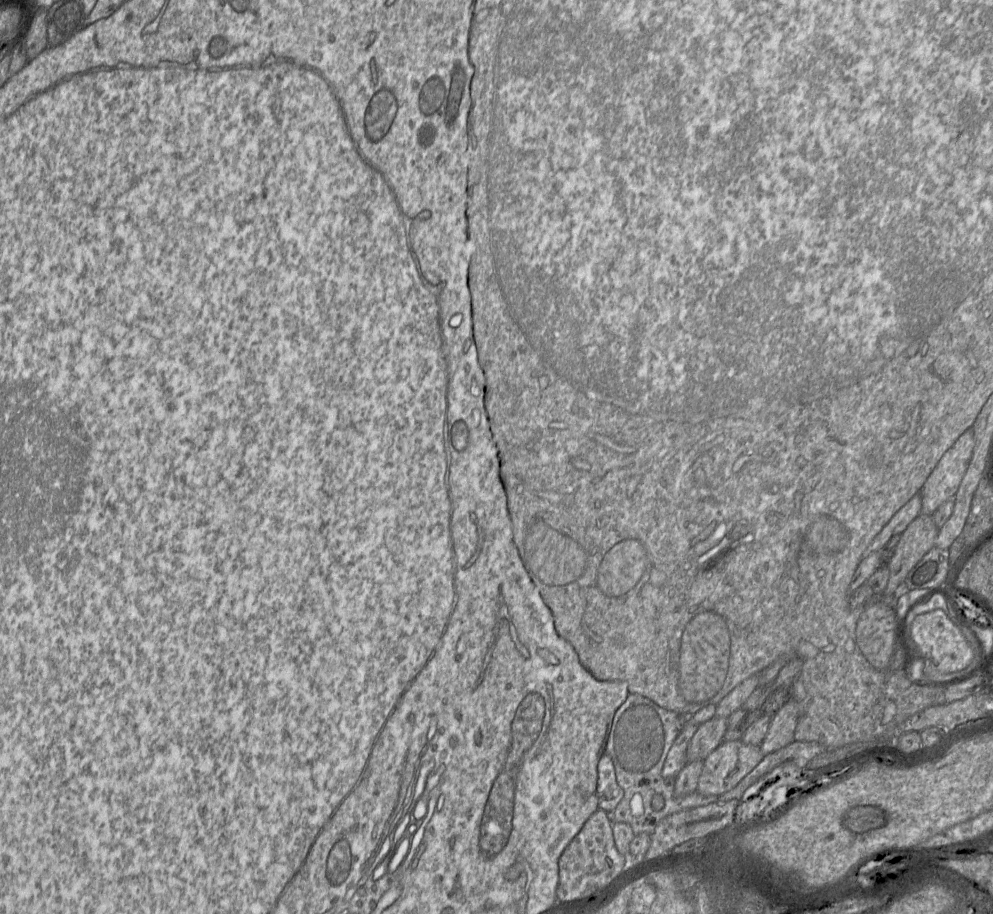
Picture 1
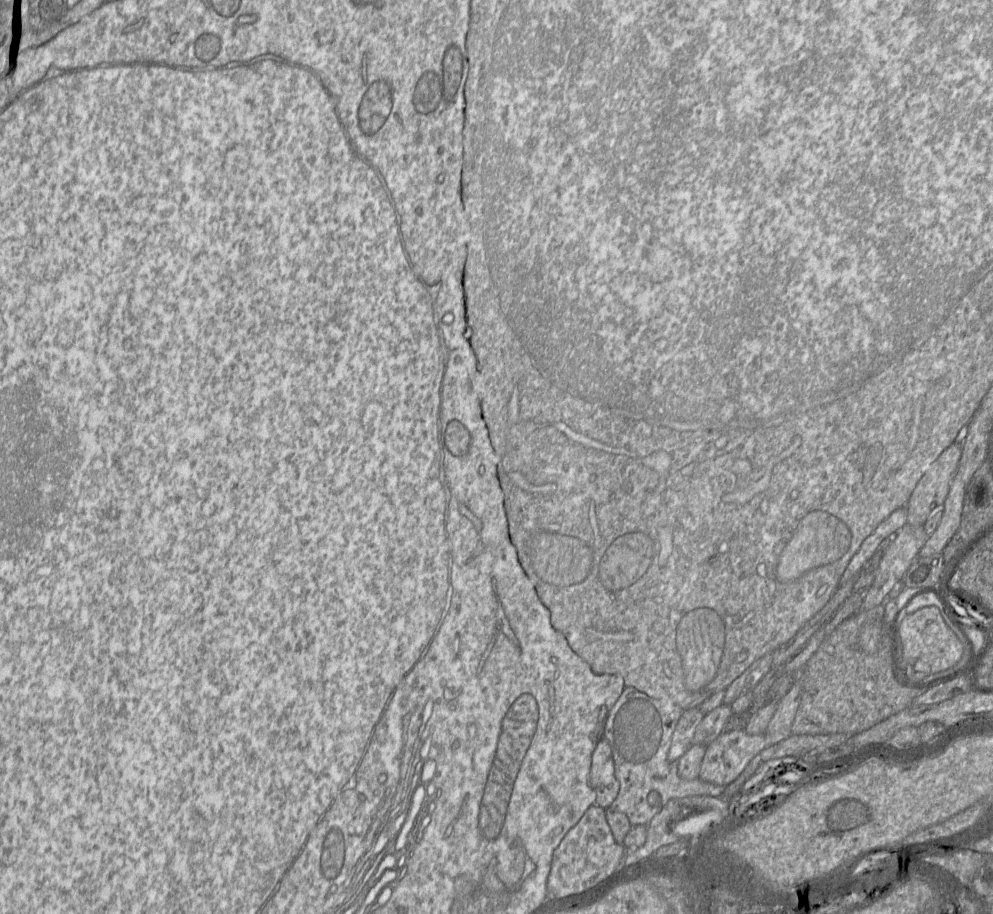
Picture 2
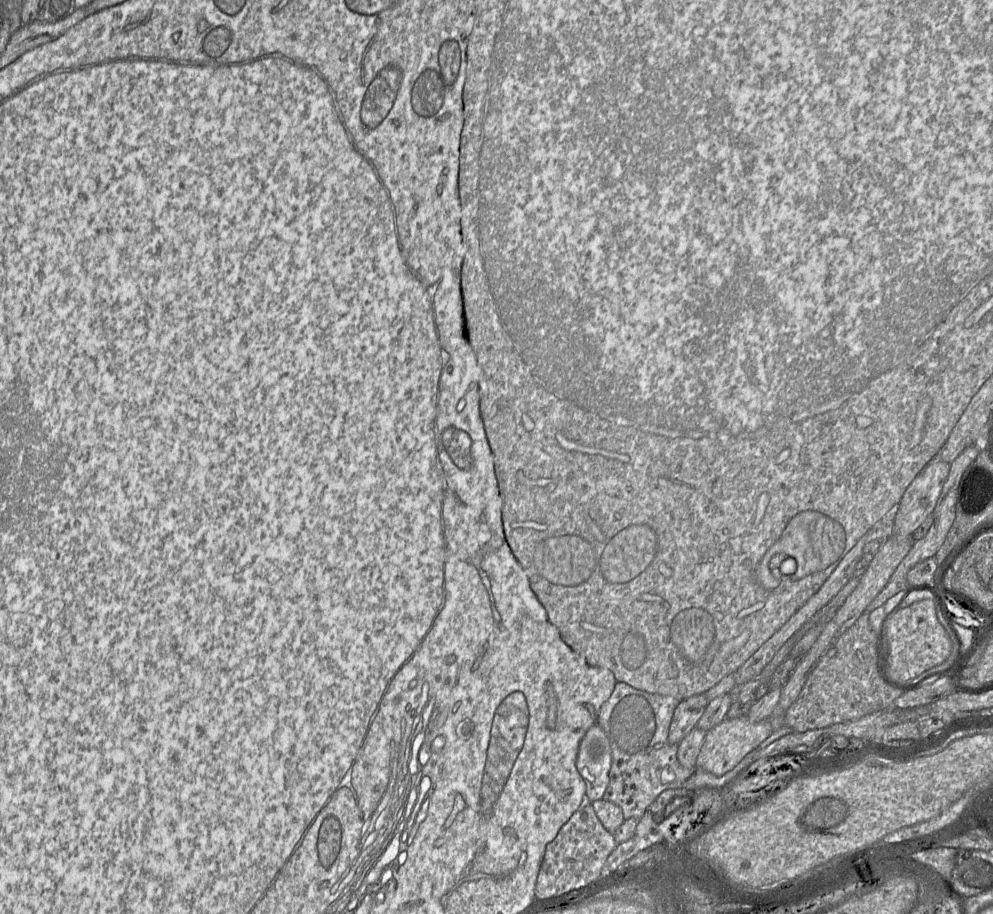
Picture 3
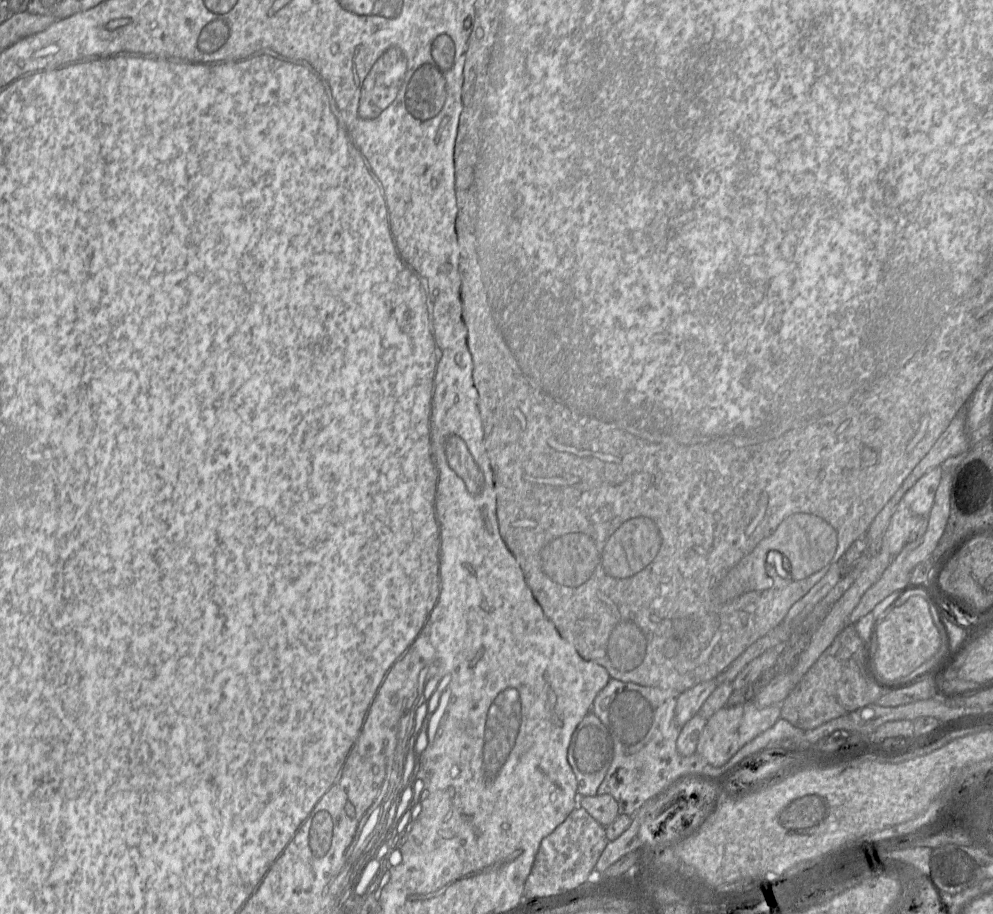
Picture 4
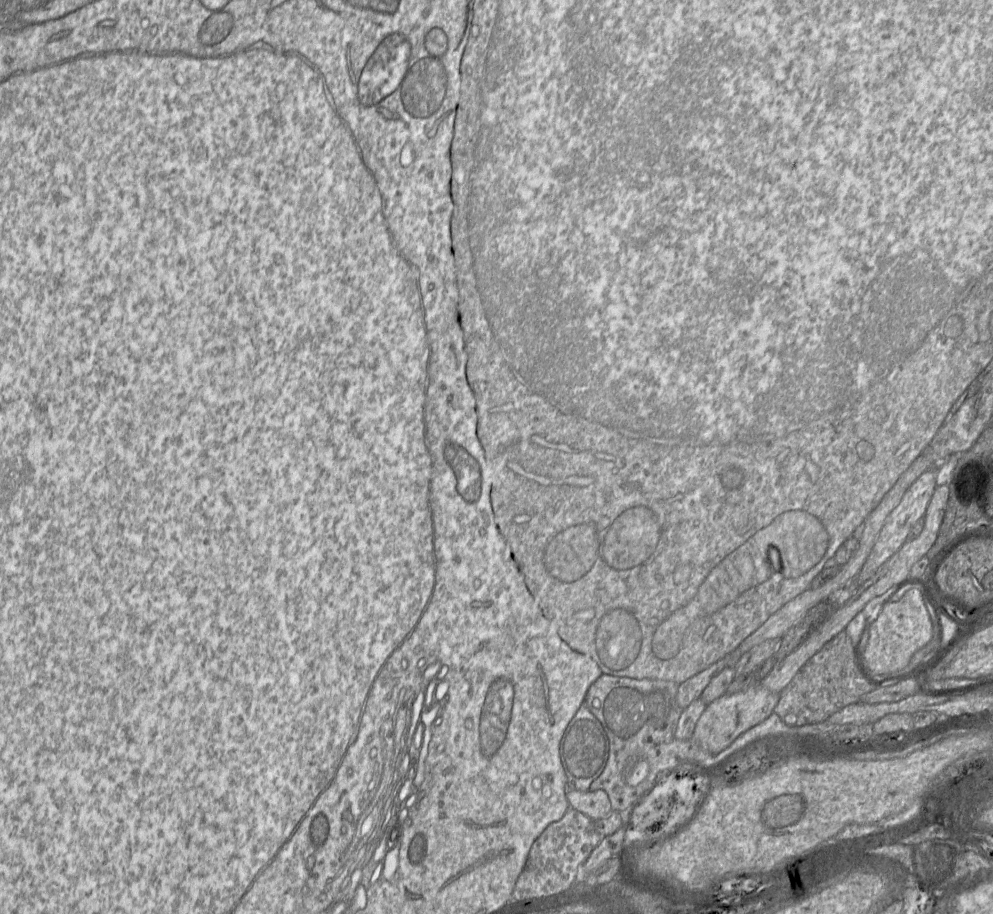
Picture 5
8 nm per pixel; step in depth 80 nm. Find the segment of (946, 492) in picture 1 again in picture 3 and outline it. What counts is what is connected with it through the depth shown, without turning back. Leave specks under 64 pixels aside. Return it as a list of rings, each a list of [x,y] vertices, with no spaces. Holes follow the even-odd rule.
[[[937,454],[912,480],[903,493],[894,518],[893,534],[908,536],[929,516],[938,501],[943,484],[949,474],[950,463],[944,462]]]

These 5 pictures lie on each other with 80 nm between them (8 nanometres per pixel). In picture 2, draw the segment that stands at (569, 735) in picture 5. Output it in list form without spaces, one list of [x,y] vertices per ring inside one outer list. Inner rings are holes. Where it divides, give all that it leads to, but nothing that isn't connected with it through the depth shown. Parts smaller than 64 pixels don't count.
[[[603,738],[592,753],[589,783],[596,794],[595,805],[609,808],[618,795],[619,783],[614,775],[611,747]]]

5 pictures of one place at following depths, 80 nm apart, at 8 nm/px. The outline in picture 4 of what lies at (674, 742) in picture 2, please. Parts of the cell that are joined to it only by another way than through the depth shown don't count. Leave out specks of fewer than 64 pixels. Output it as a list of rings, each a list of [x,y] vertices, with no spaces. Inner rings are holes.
[[[713,679],[698,683],[679,694],[675,707],[675,720],[680,728],[699,712],[716,686],[717,683]]]

